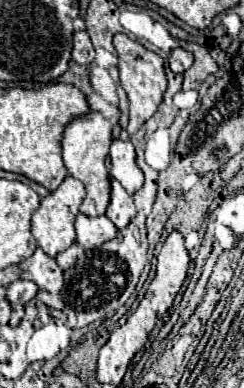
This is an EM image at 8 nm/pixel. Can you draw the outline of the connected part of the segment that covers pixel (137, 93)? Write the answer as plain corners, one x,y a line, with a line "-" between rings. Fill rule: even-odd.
116,33
114,35
114,47
118,51
118,69
120,69
120,83
130,99
130,123
128,123
128,133
136,133
158,109
162,103
164,91
168,87
166,73
164,73
164,59
156,55
154,51
146,49
142,43
130,39
126,33

